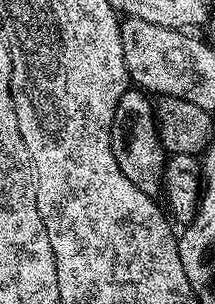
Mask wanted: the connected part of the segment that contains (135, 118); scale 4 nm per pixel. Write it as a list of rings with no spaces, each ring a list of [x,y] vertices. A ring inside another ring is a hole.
[[[129,89],[117,101],[117,109],[111,126],[111,144],[113,157],[117,157],[117,165],[121,165],[121,173],[137,185],[146,195],[158,196],[163,190],[163,171],[167,168],[168,152],[163,150],[163,142],[155,124],[155,108],[153,99],[142,89]]]

